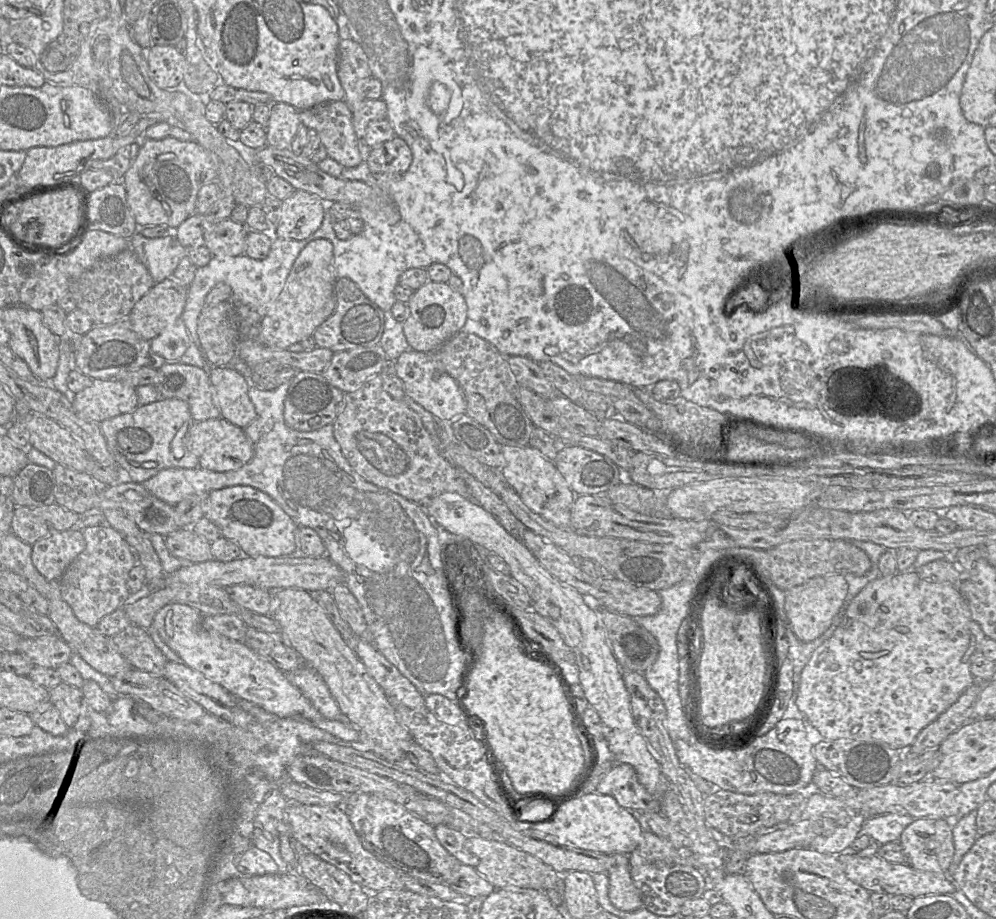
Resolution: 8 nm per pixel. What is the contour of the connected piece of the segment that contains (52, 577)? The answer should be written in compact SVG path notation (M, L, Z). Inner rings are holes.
M68 529L52 533L32 545L32 562L50 581L59 581L67 567L84 551L83 531Z

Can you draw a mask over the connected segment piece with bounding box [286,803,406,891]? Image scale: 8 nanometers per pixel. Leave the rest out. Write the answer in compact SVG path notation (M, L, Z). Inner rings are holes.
M290 803L286 811L292 835L309 852L346 873L363 888L406 890L402 873L367 850L341 806Z

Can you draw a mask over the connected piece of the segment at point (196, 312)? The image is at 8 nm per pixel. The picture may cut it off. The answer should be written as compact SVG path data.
M274 238L273 241L272 241L272 244L271 244L271 248L270 248L269 254L268 254L268 256L265 259L257 260L257 259L253 259L253 258L251 258L251 257L249 257L249 256L247 256L245 254L239 255L239 256L217 255L217 256L214 256L206 266L197 267L197 270L196 270L196 273L195 273L195 277L194 277L192 283L187 288L186 305L185 305L183 314L181 316L183 322L184 322L184 324L185 324L187 330L188 330L189 337L190 337L191 341L194 344L193 343L190 344L190 346L188 347L188 349L186 350L184 355L180 358L180 362L183 363L183 364L194 365L194 366L197 366L197 367L200 367L200 368L204 368L204 369L208 369L209 366L210 366L208 364L208 359L206 359L206 353L204 352L204 349L202 348L202 346L200 344L200 339L199 339L198 332L197 332L197 322L198 322L198 318L199 318L199 315L200 315L201 311L205 307L205 298L206 298L207 294L209 293L209 291L213 287L215 287L219 283L225 283L225 284L228 284L232 288L232 295L231 295L231 300L230 301L232 301L232 303L235 305L236 314L237 314L237 305L246 305L246 306L250 307L251 309L253 309L254 311L256 311L263 318L266 315L269 307L274 303L274 301L277 299L277 297L280 295L281 291L283 290L284 285L286 283L286 279L287 279L287 277L288 277L288 275L290 273L290 270L291 270L291 268L292 268L296 258L298 257L299 253L311 241L313 241L313 240L308 241L308 238L303 239L303 240L295 240L295 239L287 239L287 238Z

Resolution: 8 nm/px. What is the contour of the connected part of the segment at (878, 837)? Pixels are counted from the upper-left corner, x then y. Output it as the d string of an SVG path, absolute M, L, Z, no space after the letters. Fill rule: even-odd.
M884 814L871 817L864 821L860 834L868 835L880 845L898 841L903 830L914 821L914 818L906 815Z

